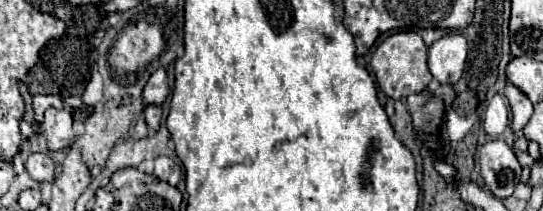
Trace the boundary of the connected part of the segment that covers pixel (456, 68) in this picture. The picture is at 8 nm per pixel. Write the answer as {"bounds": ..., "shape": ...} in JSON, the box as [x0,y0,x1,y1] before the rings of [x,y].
{"bounds":[428,33,468,83],"shape":[[[450,33],[434,41],[428,49],[428,69],[440,83],[458,83],[464,73],[468,43],[464,35]]]}

